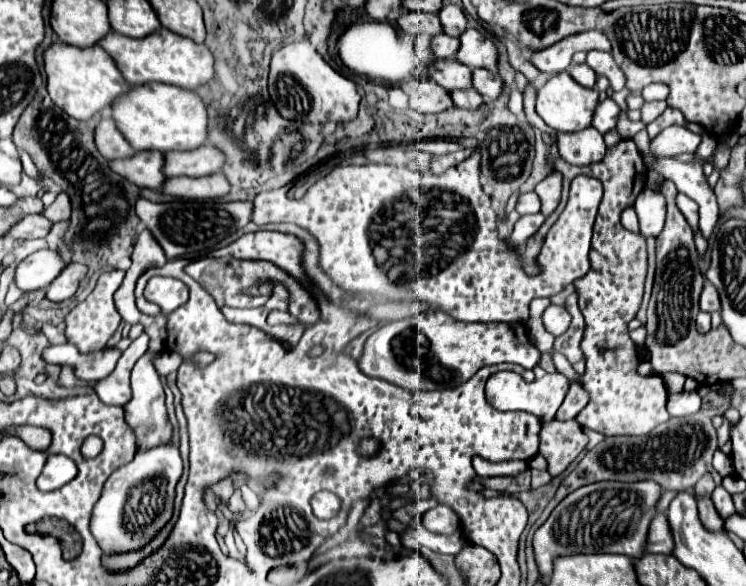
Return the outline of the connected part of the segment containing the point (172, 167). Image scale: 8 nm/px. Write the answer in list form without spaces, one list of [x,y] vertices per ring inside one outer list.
[[[200,145],[196,151],[166,151],[164,153],[164,175],[178,177],[202,177],[218,173],[224,165],[224,155],[212,145]]]

